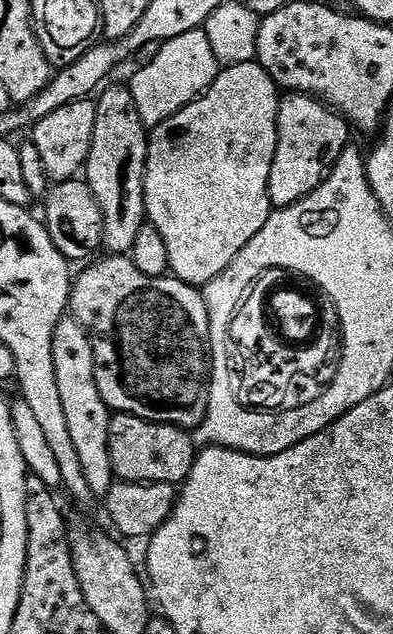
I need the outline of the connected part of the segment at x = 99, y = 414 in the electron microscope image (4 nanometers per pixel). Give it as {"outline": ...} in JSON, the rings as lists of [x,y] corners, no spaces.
{"outline":[[[66,315],[55,327],[51,351],[55,363],[55,375],[59,383],[59,399],[63,399],[67,428],[71,430],[75,451],[79,451],[83,476],[87,478],[87,487],[91,487],[94,498],[104,499],[115,484],[107,443],[111,410],[99,395],[99,387],[95,383],[95,359],[91,351],[89,332],[72,315]]]}

